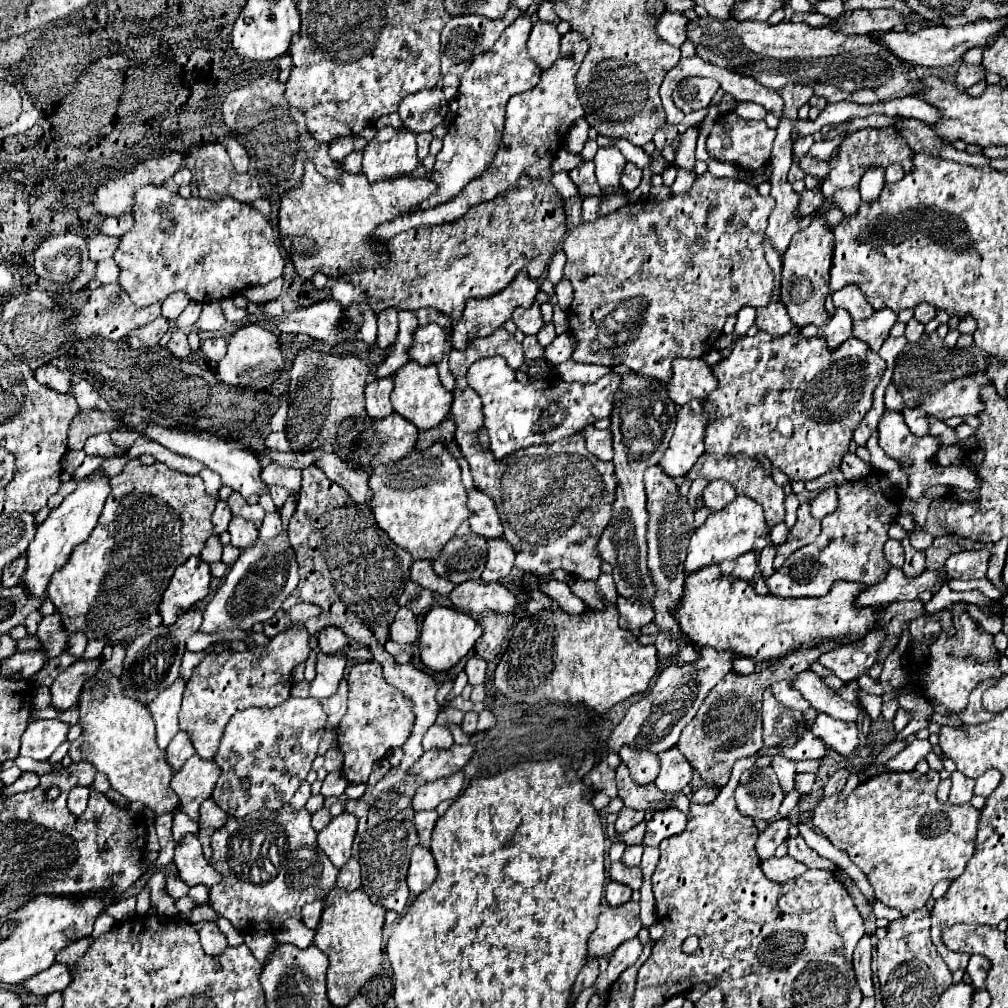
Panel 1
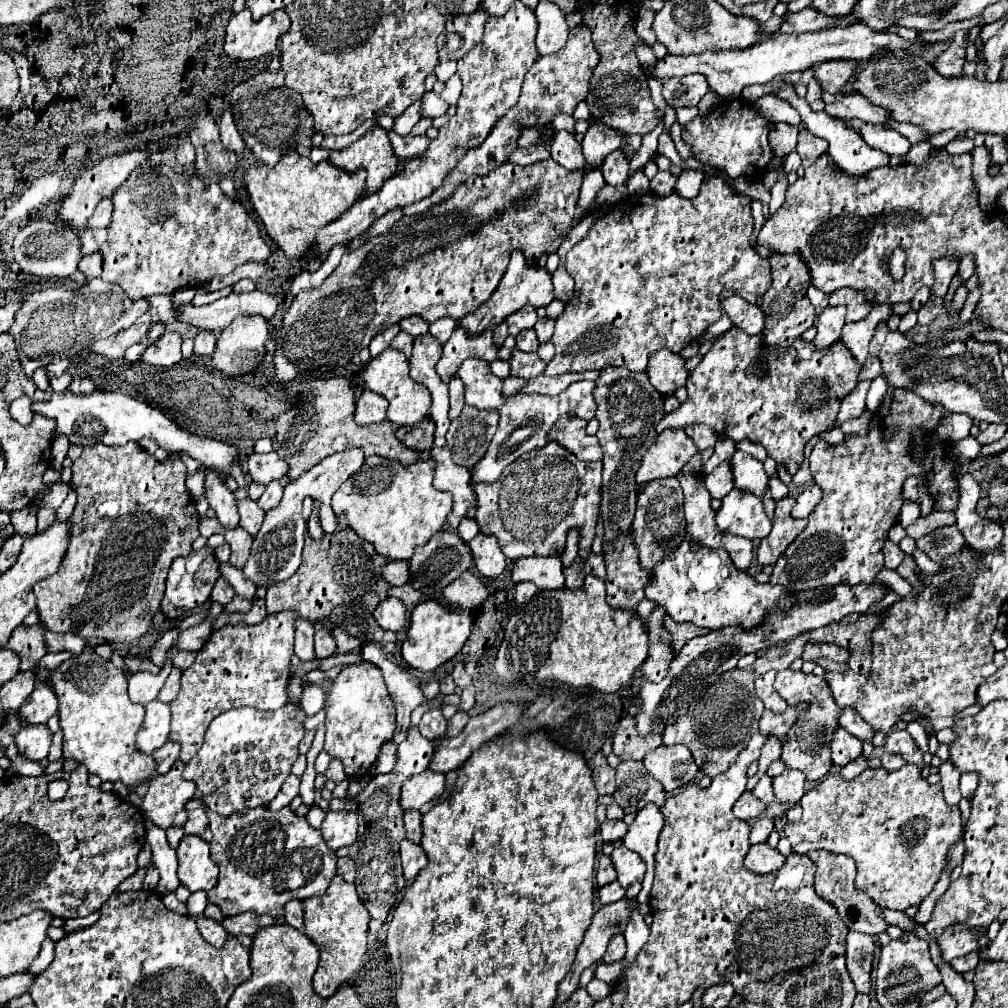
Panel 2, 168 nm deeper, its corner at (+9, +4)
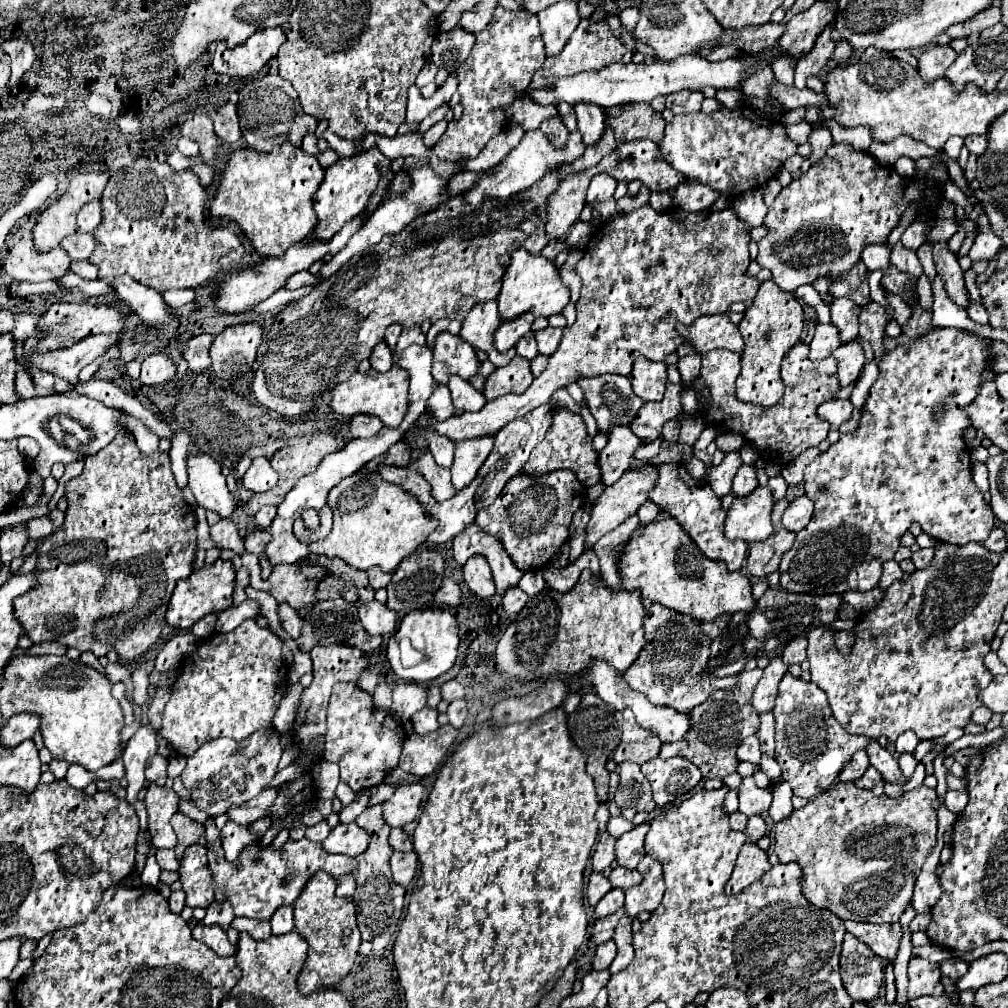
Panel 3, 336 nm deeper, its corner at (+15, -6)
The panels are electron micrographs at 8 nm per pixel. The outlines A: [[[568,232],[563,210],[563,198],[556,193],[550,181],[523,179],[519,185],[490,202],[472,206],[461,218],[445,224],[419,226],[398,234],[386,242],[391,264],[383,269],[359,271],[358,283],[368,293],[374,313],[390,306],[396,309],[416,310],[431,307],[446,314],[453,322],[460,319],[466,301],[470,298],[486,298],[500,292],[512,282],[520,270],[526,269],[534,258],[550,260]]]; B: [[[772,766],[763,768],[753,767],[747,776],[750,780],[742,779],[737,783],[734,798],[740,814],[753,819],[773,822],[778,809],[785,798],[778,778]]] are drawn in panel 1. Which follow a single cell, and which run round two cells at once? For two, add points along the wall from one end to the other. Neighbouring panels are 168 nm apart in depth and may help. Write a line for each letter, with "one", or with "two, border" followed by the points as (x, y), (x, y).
A: one
B: one

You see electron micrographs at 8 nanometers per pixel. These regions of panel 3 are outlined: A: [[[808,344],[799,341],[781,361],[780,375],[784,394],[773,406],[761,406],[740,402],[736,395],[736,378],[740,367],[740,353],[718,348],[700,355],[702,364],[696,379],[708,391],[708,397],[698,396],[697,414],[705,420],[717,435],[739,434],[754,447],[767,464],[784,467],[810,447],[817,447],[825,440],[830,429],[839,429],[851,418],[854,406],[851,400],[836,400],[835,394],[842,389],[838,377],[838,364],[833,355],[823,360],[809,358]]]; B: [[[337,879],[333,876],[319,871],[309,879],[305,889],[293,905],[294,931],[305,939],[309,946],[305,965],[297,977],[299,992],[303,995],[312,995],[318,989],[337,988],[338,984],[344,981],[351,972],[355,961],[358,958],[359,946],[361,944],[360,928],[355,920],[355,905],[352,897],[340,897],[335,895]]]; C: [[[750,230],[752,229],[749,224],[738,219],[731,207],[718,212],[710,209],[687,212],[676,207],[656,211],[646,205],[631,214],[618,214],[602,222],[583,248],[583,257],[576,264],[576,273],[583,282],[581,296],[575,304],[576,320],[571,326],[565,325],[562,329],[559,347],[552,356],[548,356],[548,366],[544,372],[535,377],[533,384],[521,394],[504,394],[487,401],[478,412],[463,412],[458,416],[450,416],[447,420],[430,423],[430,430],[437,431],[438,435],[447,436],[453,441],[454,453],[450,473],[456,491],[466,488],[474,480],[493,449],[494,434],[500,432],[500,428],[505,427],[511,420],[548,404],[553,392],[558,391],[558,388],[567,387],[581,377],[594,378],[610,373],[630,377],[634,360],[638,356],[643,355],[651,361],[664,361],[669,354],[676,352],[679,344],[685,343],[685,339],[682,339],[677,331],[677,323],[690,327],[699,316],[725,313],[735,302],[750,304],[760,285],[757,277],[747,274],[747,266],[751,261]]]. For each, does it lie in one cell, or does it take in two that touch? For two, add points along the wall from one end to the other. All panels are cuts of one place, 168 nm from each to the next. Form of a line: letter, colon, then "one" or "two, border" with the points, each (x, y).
A: two, border (834, 399), (825, 401), (816, 410), (816, 413), (828, 423), (830, 428)
B: one
C: two, border (493, 435), (478, 435), (473, 438), (453, 441)

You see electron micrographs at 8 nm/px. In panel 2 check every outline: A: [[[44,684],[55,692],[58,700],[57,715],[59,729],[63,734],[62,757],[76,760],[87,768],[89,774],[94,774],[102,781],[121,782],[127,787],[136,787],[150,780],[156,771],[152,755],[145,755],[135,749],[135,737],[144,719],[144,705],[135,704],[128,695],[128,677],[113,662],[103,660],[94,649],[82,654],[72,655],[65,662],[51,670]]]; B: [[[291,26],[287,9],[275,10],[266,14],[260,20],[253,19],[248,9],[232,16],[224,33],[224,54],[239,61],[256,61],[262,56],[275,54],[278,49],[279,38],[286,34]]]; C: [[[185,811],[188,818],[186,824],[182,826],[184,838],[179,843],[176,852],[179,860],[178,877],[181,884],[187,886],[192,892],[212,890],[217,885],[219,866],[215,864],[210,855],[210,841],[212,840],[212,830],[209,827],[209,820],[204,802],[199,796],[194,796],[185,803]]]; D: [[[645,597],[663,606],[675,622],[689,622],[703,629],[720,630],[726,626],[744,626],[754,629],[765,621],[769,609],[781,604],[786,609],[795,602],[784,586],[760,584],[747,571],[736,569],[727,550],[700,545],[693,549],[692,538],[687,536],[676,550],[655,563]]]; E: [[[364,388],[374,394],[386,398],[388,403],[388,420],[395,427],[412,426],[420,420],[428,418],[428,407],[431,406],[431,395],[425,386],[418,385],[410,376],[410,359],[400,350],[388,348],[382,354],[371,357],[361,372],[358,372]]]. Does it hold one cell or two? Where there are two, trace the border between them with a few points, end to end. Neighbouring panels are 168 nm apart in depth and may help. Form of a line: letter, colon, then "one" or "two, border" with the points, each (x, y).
A: one
B: one
C: two, border (184, 835), (198, 835), (209, 843)
D: one
E: one

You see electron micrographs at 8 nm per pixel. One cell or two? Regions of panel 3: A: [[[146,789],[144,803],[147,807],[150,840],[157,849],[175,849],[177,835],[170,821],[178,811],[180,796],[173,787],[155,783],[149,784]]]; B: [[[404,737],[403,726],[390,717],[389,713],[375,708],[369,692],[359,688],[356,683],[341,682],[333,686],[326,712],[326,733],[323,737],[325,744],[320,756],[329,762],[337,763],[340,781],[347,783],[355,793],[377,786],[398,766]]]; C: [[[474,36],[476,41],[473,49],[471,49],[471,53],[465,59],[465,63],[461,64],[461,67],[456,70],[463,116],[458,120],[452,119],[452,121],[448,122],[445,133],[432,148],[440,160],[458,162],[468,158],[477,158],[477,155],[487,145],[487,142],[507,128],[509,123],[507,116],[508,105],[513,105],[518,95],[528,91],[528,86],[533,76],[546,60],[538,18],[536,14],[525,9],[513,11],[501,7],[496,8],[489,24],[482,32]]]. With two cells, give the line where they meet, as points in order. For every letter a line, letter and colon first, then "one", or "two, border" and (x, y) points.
A: one
B: one
C: one

